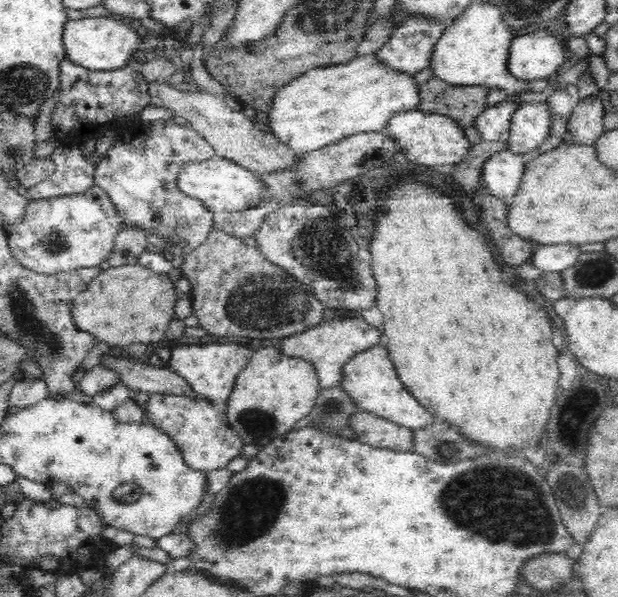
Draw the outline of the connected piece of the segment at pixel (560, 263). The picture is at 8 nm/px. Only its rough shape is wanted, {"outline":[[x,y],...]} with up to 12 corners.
{"outline":[[541,244],[530,262],[563,272],[579,261],[581,245]]}

